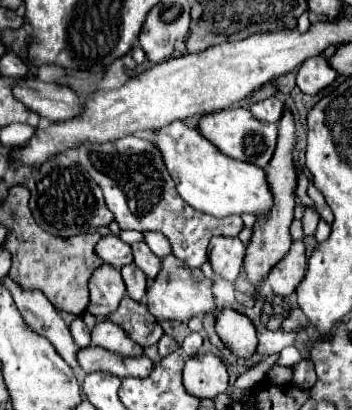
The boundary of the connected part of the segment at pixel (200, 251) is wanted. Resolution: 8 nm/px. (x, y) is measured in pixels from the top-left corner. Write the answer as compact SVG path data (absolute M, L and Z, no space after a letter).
M125 136L115 142L105 142L105 144L83 142L83 144L79 144L79 148L75 148L75 152L77 150L79 150L79 164L83 164L87 168L91 178L103 190L105 202L107 202L109 210L113 212L115 222L121 226L121 230L139 230L139 232L159 230L159 232L163 232L167 236L167 240L171 242L173 256L177 256L179 260L183 260L191 268L199 268L207 260L207 244L213 238L213 234L215 236L237 236L243 228L243 222L239 216L215 218L215 216L209 216L209 214L203 214L203 212L197 212L195 208L191 208L177 194L175 184L173 184L163 160L161 160L161 152L157 152L157 148L153 148L153 142L149 142L149 140Z

